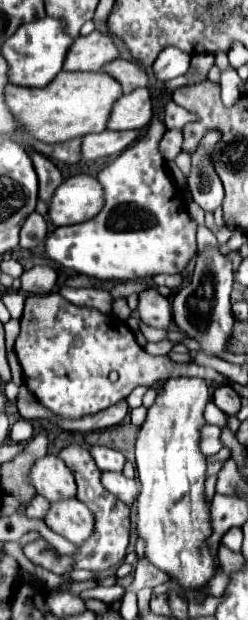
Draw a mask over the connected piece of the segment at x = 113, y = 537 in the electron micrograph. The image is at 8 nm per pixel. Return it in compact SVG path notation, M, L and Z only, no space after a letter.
M68 445L64 447L58 457L70 467L74 479L76 479L76 485L78 485L78 497L80 501L94 513L96 517L96 529L94 529L94 535L80 545L80 551L72 557L68 555L60 555L56 557L50 549L48 549L48 543L46 541L34 541L30 545L24 547L24 555L34 563L34 565L40 565L56 575L66 575L70 573L72 569L88 569L88 571L106 571L110 567L116 567L124 561L124 555L126 555L126 547L128 547L128 537L130 537L130 507L126 503L122 503L120 499L116 499L114 495L110 495L110 491L106 491L106 487L102 485L100 481L100 473L98 473L98 467L90 455L88 449L84 449L82 445Z

